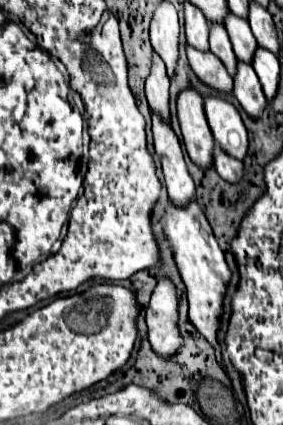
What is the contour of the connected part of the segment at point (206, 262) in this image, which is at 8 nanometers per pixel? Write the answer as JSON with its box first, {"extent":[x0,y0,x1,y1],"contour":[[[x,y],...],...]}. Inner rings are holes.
{"extent":[163,201,231,369],"contour":[[[193,201],[185,209],[177,207],[167,207],[163,215],[163,231],[173,247],[175,261],[179,265],[183,283],[187,287],[187,297],[189,297],[189,319],[197,327],[197,331],[213,345],[217,363],[225,369],[223,355],[221,355],[221,345],[217,343],[217,331],[221,325],[221,315],[223,315],[223,299],[227,293],[227,285],[231,281],[231,269],[225,263],[225,255],[219,249],[211,225],[207,223],[203,211],[199,205]]]}

